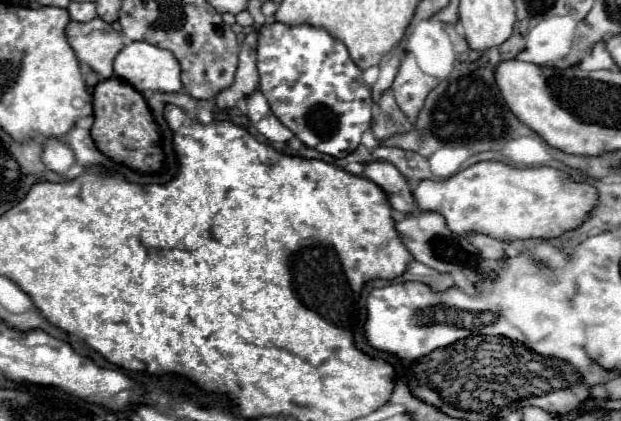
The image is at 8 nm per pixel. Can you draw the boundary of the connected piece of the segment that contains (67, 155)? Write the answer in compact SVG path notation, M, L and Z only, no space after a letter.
M54 137L54 139L46 139L44 143L42 161L50 171L64 175L74 165L74 153L66 143L62 143L62 139Z

